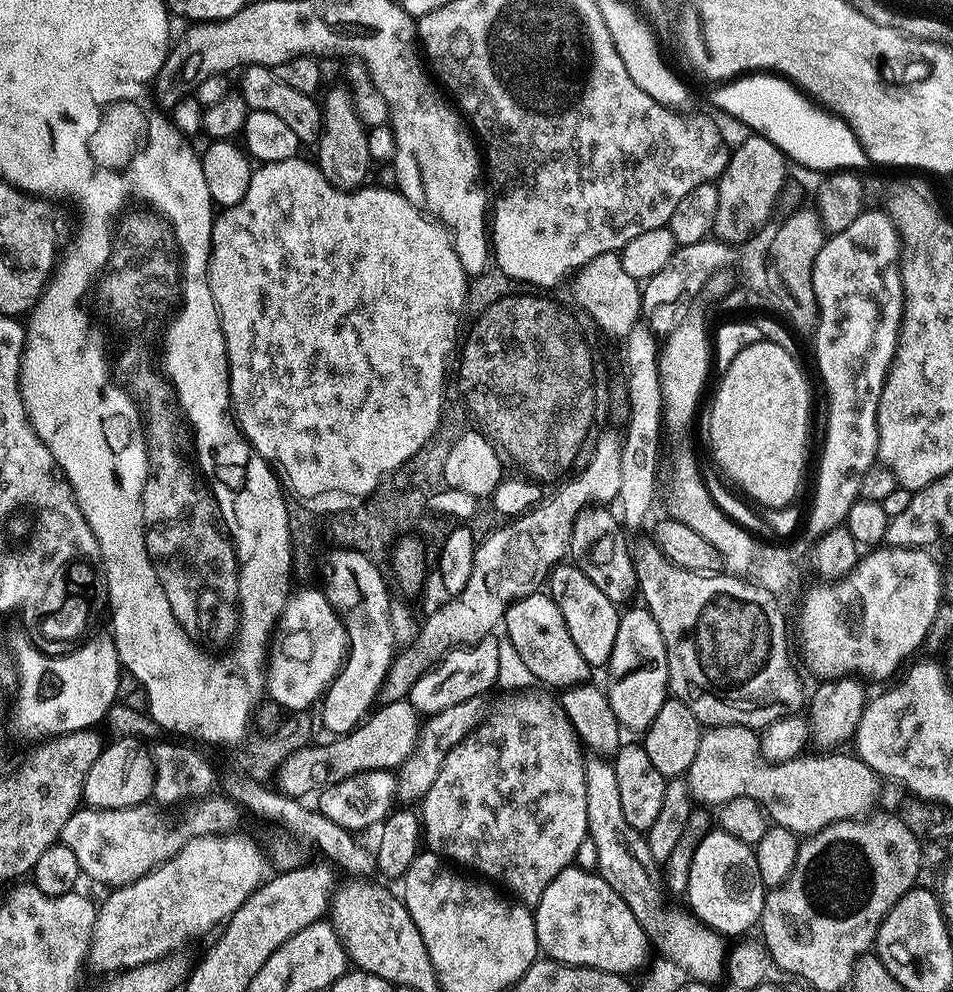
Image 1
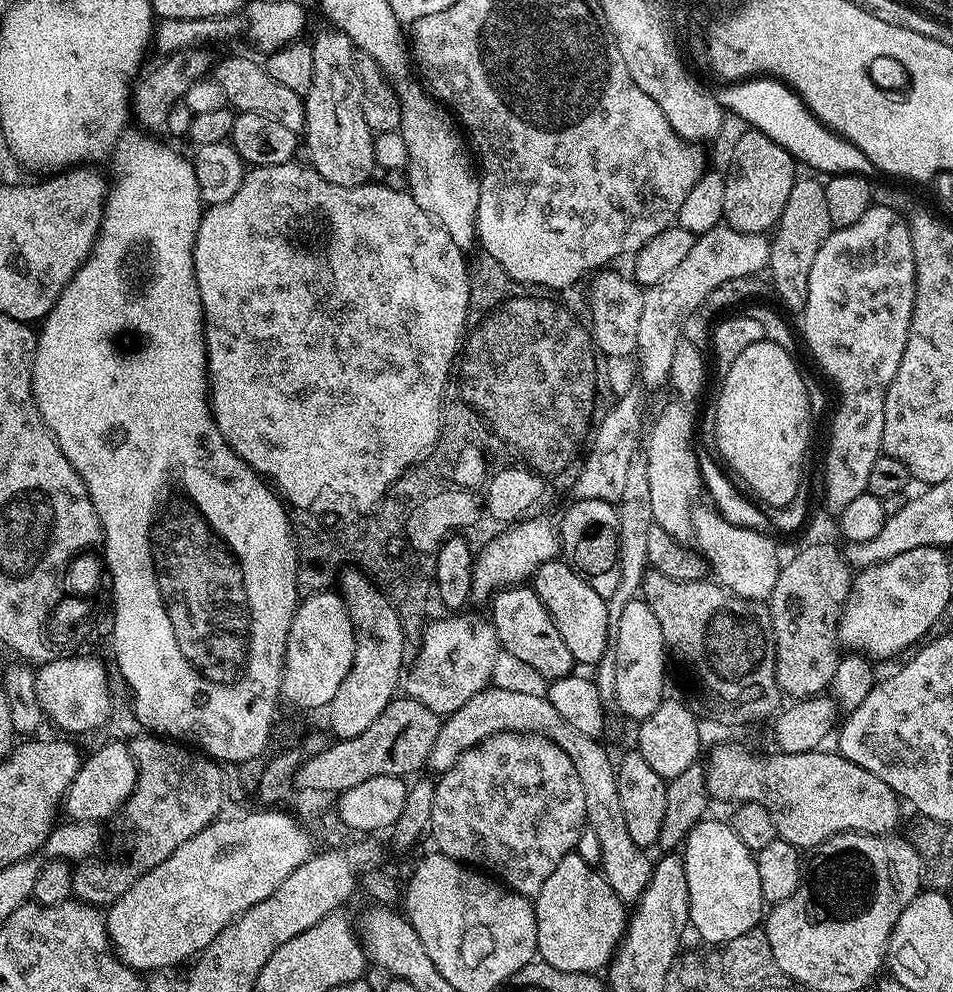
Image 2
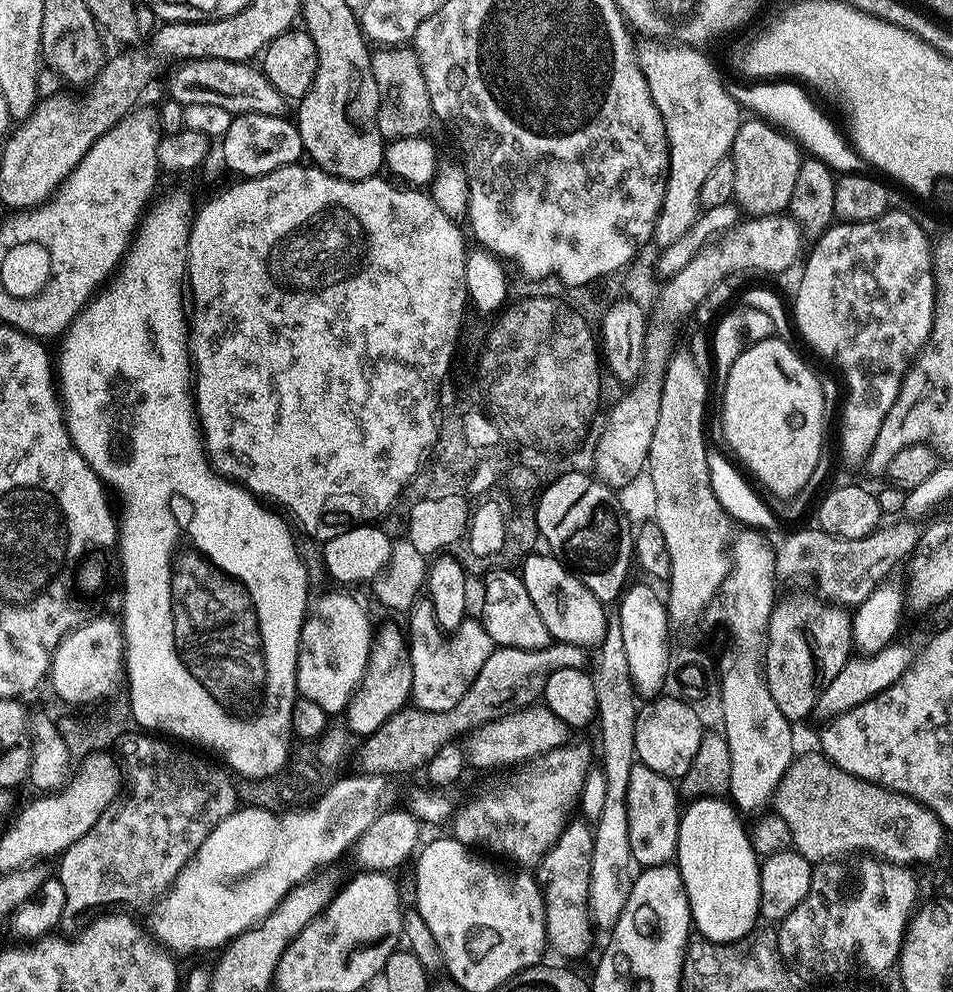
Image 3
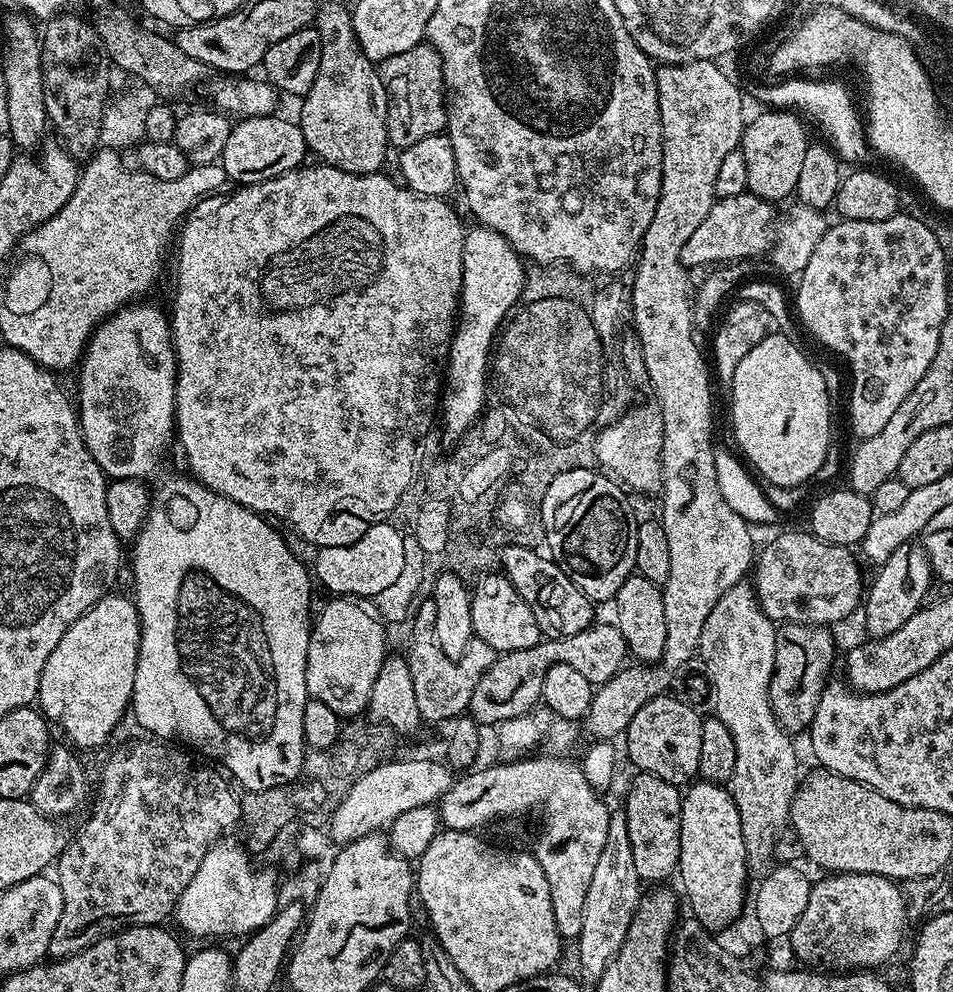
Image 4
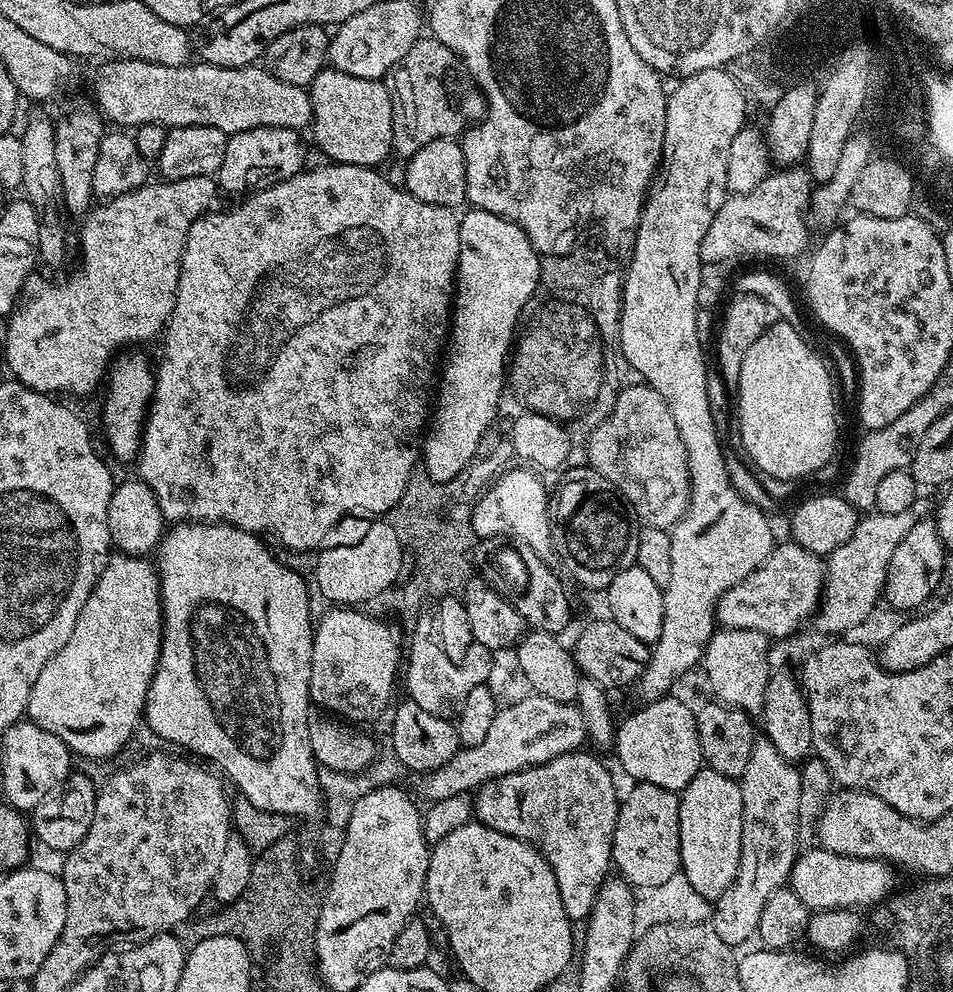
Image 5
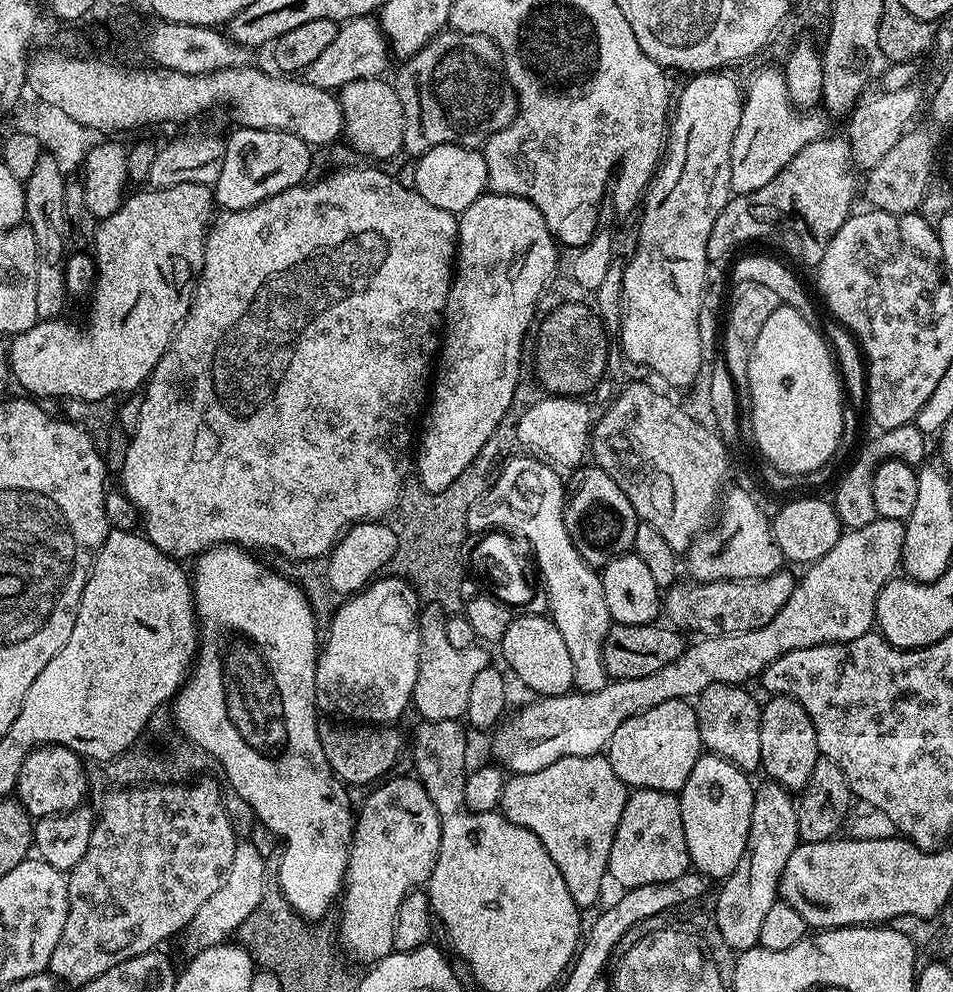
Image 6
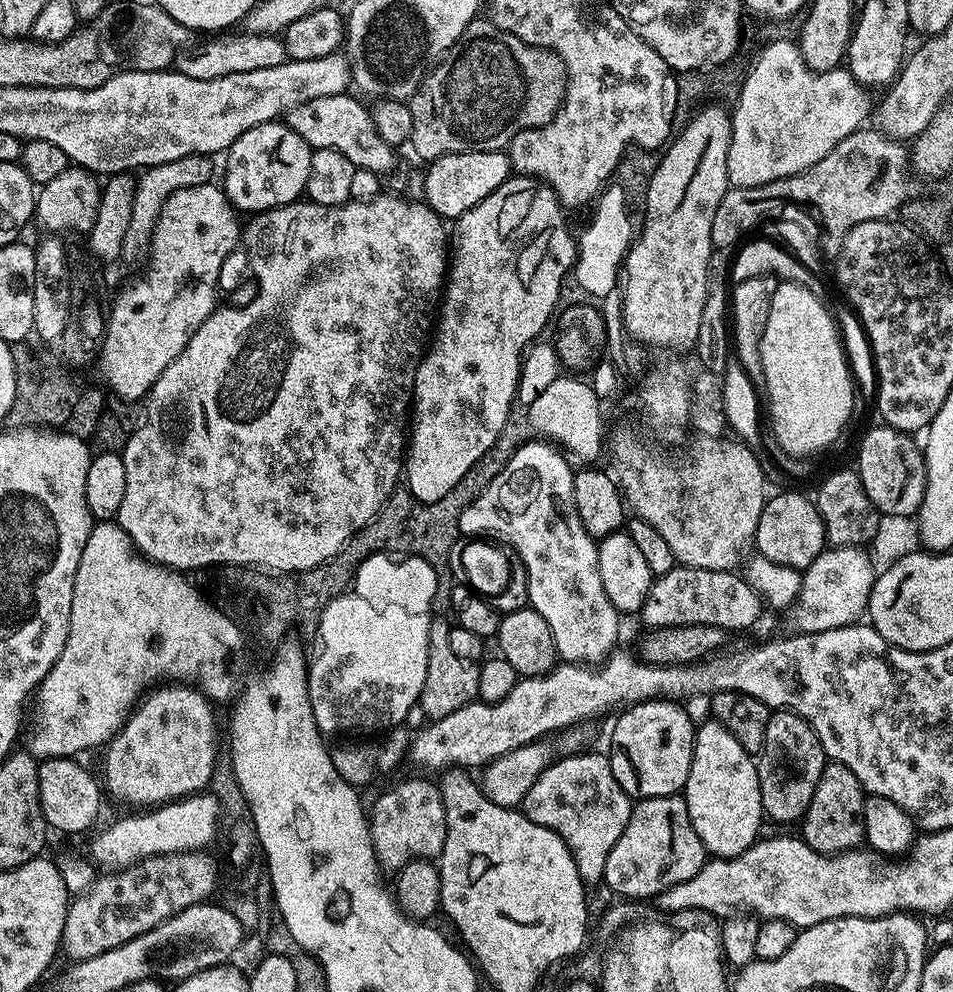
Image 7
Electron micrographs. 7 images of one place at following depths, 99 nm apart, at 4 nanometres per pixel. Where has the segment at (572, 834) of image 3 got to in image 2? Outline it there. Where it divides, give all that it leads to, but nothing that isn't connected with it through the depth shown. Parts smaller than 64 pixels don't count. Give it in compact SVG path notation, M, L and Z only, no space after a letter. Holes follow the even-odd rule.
M575 850L562 858L562 862L554 866L554 874L542 882L542 890L534 898L534 907L536 951L543 963L567 972L593 974L611 964L624 938L626 904L603 875L593 865L582 862Z

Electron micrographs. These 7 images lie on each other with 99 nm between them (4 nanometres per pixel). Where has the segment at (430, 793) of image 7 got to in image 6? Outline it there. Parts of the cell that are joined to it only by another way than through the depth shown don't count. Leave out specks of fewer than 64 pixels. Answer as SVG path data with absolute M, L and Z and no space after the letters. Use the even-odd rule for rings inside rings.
M415 775L395 776L385 779L383 782L377 783L371 789L373 791L364 800L364 805L359 805L358 811L354 816L354 827L352 829L352 842L348 852L348 874L344 881L342 889L342 904L344 900L344 917L340 920L340 940L344 943L344 948L363 966L371 966L377 960L386 958L394 950L392 943L394 942L394 926L398 922L398 910L402 906L402 900L406 898L406 894L410 891L419 889L421 886L427 885L430 874L436 865L438 858L438 850L440 849L440 826L442 817L438 814L438 810L434 806L434 802L430 802L430 794L426 794L426 790L421 786L420 781Z

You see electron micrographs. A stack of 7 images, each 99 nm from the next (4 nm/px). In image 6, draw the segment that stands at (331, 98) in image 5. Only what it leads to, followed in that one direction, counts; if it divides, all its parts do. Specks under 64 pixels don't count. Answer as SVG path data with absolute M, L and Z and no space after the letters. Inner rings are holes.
M383 79L355 80L343 84L338 89L340 109L344 115L343 139L356 152L373 156L373 161L384 162L391 156L401 155L404 147L404 115L402 102L391 83L383 84Z

